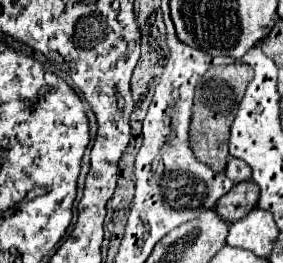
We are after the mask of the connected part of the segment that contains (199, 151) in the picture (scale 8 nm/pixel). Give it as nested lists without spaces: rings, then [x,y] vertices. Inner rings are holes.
[[[233,62],[227,66],[213,66],[205,72],[201,82],[195,88],[195,100],[193,100],[193,114],[189,124],[189,146],[193,154],[197,154],[197,160],[213,168],[215,172],[223,172],[227,164],[227,142],[229,142],[229,126],[235,118],[237,104],[241,102],[247,84],[253,78],[253,68],[243,62]]]

